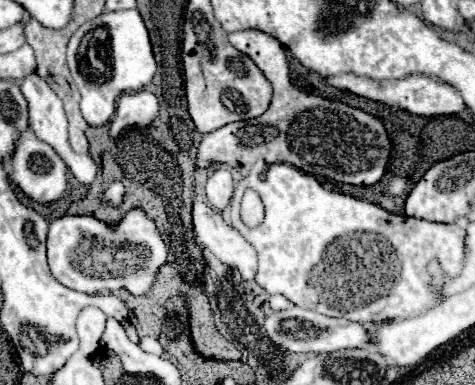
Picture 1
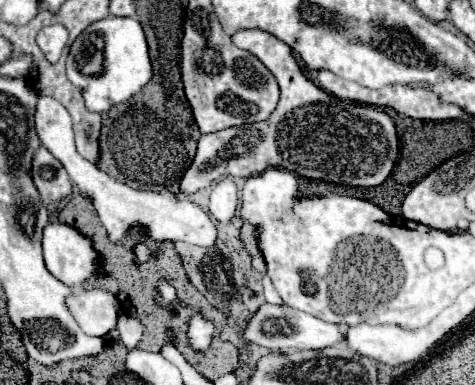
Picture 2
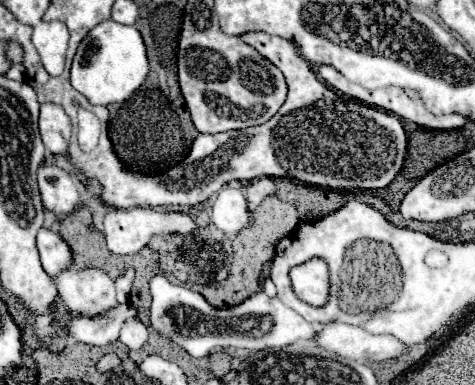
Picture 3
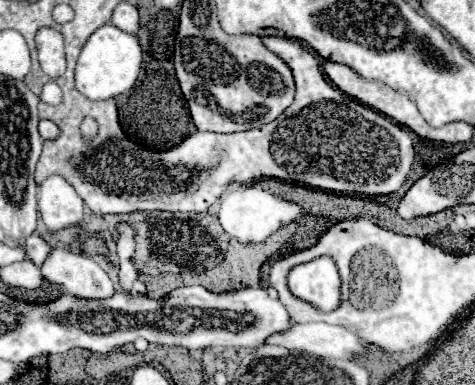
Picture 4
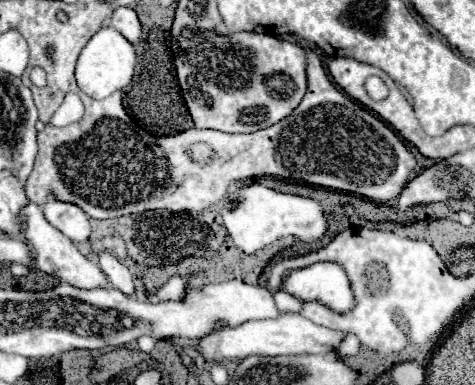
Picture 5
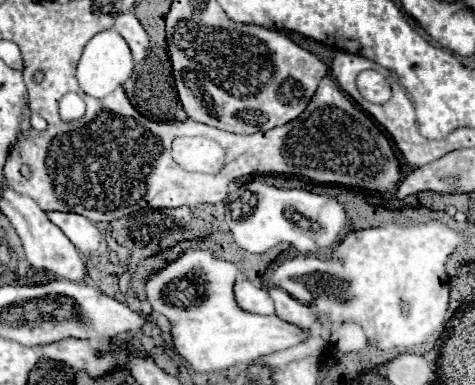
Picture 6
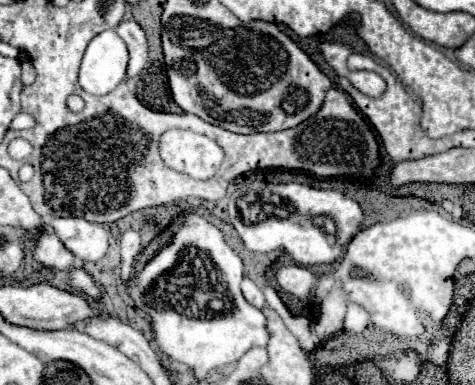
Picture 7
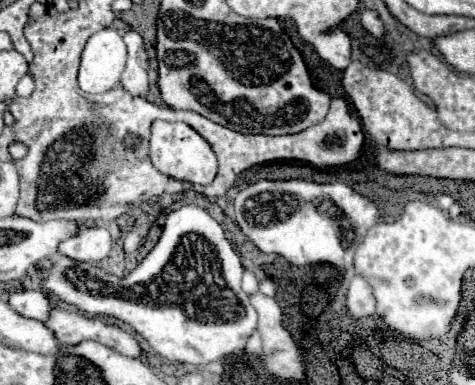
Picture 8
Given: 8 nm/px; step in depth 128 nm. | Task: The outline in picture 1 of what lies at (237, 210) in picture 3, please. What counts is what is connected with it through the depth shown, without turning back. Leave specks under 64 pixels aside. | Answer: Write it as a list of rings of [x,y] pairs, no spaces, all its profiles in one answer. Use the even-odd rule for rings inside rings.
[[[220,168],[216,170],[208,182],[206,182],[206,196],[208,196],[208,202],[216,208],[216,210],[224,210],[230,200],[232,200],[232,194],[234,194],[234,178],[228,170]]]

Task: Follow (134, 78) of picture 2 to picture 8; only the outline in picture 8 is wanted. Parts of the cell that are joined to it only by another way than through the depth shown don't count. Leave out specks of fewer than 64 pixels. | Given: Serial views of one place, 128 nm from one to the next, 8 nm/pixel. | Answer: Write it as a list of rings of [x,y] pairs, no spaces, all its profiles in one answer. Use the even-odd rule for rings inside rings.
[[[114,28],[92,34],[84,46],[78,70],[78,86],[86,94],[100,94],[120,82],[126,66],[126,44]]]

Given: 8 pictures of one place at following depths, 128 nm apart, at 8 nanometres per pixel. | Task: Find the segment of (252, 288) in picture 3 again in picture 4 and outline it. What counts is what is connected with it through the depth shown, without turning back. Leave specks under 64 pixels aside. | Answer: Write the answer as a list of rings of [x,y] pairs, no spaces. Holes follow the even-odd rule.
[[[290,224],[290,226],[280,228],[276,234],[272,234],[270,238],[266,238],[262,244],[244,246],[244,244],[240,244],[238,240],[230,240],[226,258],[222,260],[222,264],[218,264],[216,268],[210,270],[210,276],[202,278],[202,284],[204,284],[208,290],[212,290],[212,292],[226,292],[226,290],[240,290],[240,288],[248,288],[248,286],[258,286],[262,264],[264,264],[274,252],[278,252],[278,250],[294,236],[294,232],[296,232],[296,224]]]

